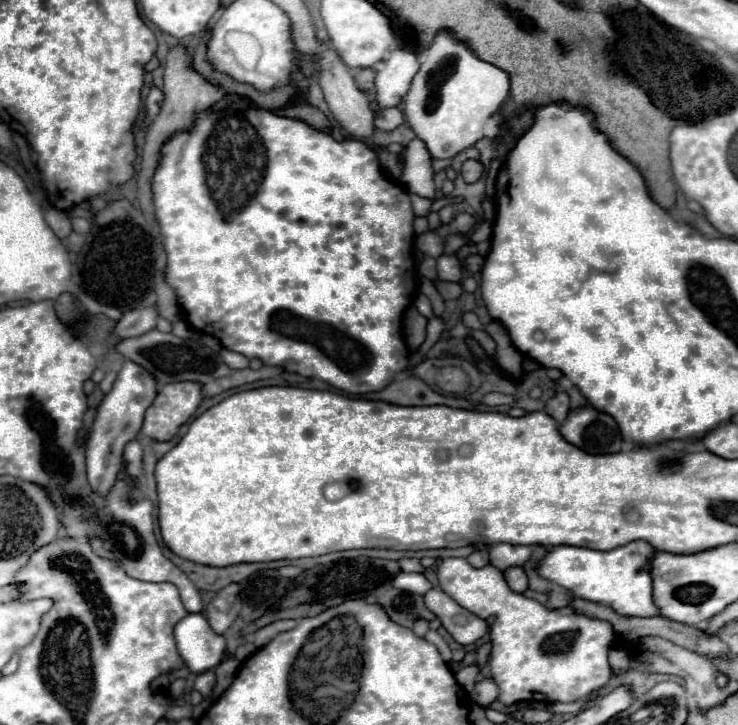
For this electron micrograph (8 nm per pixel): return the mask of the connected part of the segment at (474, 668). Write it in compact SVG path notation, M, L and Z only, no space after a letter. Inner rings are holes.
M471 663L471 665L463 667L463 669L459 669L459 671L455 673L455 679L459 681L459 685L461 685L465 691L471 691L471 689L475 687L475 677L477 677L477 673L479 673L479 665L477 665L477 663Z

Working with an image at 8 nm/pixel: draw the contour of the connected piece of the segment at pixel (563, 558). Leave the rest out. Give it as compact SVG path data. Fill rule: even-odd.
M633 541L625 547L615 547L611 551L593 551L587 547L559 545L551 551L539 565L539 575L573 591L575 597L603 603L613 607L621 615L633 617L653 617L657 607L653 605L653 581L649 575L649 561L653 557L653 547L645 541Z

